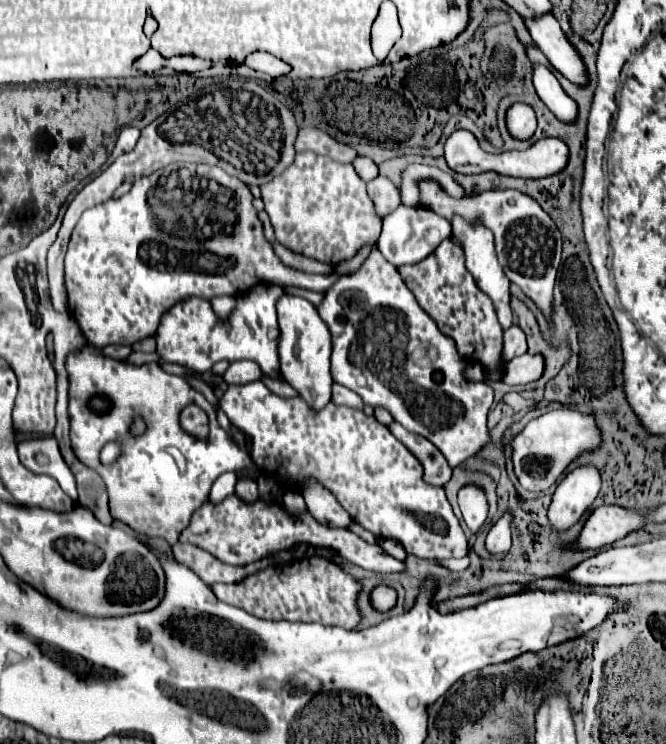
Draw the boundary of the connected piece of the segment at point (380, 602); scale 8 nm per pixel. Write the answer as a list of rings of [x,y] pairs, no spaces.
[[[377,587],[373,593],[371,593],[371,601],[373,601],[373,605],[375,605],[375,609],[379,609],[379,611],[387,611],[387,609],[391,609],[393,605],[395,605],[395,599],[397,599],[397,593],[393,591],[393,589],[389,589],[389,587]]]

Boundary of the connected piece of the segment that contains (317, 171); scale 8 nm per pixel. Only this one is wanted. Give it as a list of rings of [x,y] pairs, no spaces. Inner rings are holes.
[[[311,151],[297,153],[295,161],[273,181],[261,185],[265,211],[275,229],[277,241],[293,253],[319,259],[327,265],[351,259],[359,247],[377,243],[381,219],[353,165],[335,163]]]

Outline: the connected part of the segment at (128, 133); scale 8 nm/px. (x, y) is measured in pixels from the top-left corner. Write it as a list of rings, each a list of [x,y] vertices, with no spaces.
[[[123,127],[121,133],[119,133],[119,139],[117,139],[117,145],[113,149],[113,155],[121,155],[125,151],[131,151],[135,147],[139,139],[139,129],[135,127]]]

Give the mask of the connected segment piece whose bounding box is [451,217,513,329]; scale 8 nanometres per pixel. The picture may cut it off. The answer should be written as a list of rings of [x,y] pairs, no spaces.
[[[455,217],[455,221],[451,223],[453,225],[453,235],[455,239],[461,243],[463,251],[465,251],[465,259],[467,259],[467,271],[473,275],[477,287],[491,297],[493,305],[495,305],[495,311],[497,311],[497,317],[499,317],[499,323],[503,329],[509,329],[513,325],[513,315],[511,315],[511,307],[509,307],[509,281],[497,261],[497,255],[495,255],[495,245],[493,245],[493,233],[481,225],[469,225],[465,223],[461,217]]]

